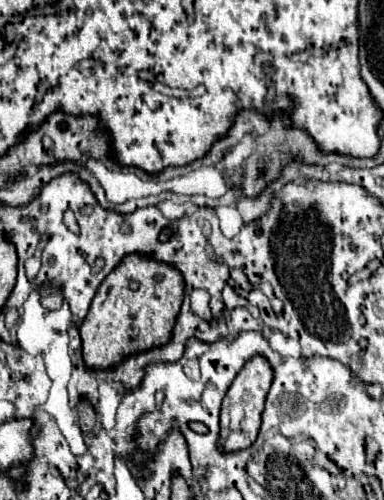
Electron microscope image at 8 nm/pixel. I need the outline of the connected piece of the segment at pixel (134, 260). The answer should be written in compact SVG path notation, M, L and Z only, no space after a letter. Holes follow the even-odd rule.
M139 255L125 257L101 283L85 321L79 325L83 363L93 371L109 371L131 355L163 347L171 341L183 303L183 277L177 269ZM131 283L139 285L131 289Z

